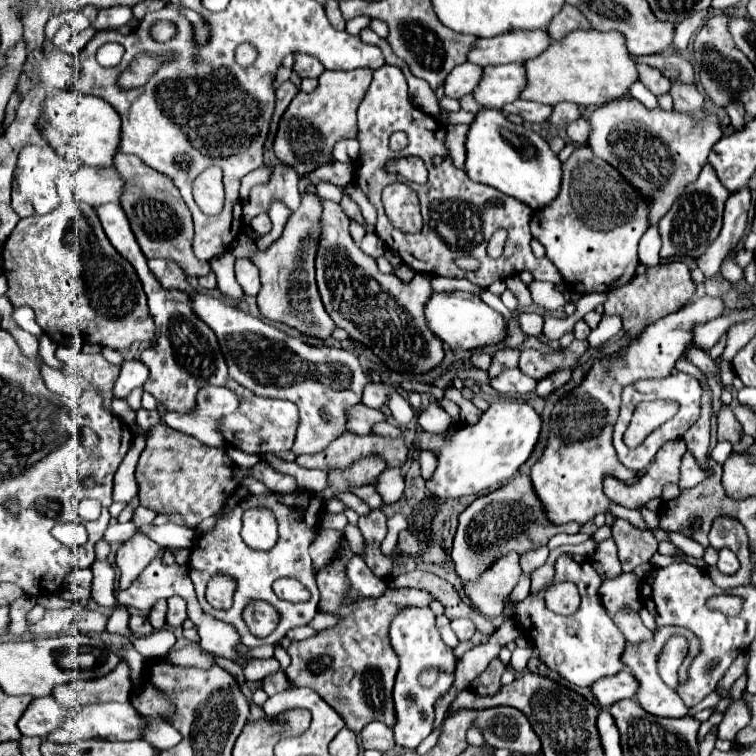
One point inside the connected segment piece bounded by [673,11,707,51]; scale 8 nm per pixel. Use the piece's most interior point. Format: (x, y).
(684, 30)

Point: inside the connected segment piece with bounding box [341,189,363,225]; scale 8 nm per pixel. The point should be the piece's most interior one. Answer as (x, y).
(351, 208)

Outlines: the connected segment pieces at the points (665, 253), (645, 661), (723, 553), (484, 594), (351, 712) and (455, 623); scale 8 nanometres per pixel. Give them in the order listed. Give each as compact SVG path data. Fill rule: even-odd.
M705 165L699 179L683 191L683 195L673 203L671 211L659 221L659 235L661 235L661 259L669 257L701 257L707 247L719 237L721 221L723 221L723 207L727 201L729 191L719 183L715 171Z
M657 627L657 629L653 631L651 641L647 641L647 643L645 643L645 641L643 641L643 643L627 643L627 645L625 645L625 651L623 651L623 657L621 657L621 659L623 659L623 665L629 667L631 673L635 675L635 679L639 681L639 689L637 689L637 693L635 693L635 701L637 701L647 713L657 715L657 717L685 717L687 711L689 711L689 709L683 705L683 701L679 699L677 691L671 689L671 687L667 687L667 685L659 679L659 673L657 673L657 663L655 663L655 659L657 659L657 655L659 655L659 647L663 647L663 643L667 641L667 635L671 635L671 633L685 635L687 641L689 641L687 657L679 670L680 682L684 683L687 681L687 669L691 663L693 663L693 659L699 655L699 651L701 651L701 641L699 641L699 637L693 639L693 635L691 635L689 629L683 629L683 627Z
M721 549L721 551L719 551L717 569L719 569L721 573L725 573L725 575L735 575L735 573L739 571L739 567L741 567L741 563L739 563L739 559L737 559L737 555L735 555L733 551L729 551L729 549Z
M515 551L499 557L487 567L477 581L463 581L465 595L485 617L499 617L503 599L513 591L521 575L519 555Z
M345 539L339 541L337 555L333 561L317 573L317 585L321 591L321 613L339 615L339 623L335 627L319 631L315 637L305 641L293 641L289 645L291 665L285 669L285 675L295 687L309 687L321 695L325 703L329 703L339 715L343 715L345 725L359 733L371 721L383 721L387 725L395 723L395 713L391 707L391 687L395 683L397 673L397 657L387 639L387 623L391 623L393 615L405 605L429 605L431 597L427 591L419 589L387 589L383 597L367 597L355 599L353 603L347 599L347 591L351 589L347 577L347 563L353 557L353 551Z
M454 619L450 622L450 626L460 641L464 641L469 636L473 636L476 631L474 623L469 619Z

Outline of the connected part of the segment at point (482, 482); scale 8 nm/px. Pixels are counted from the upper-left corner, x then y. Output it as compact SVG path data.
M495 401L475 425L457 425L451 437L447 433L421 431L421 449L437 455L437 469L427 481L427 489L439 499L457 499L501 487L527 461L539 439L539 431L541 417L523 401Z

